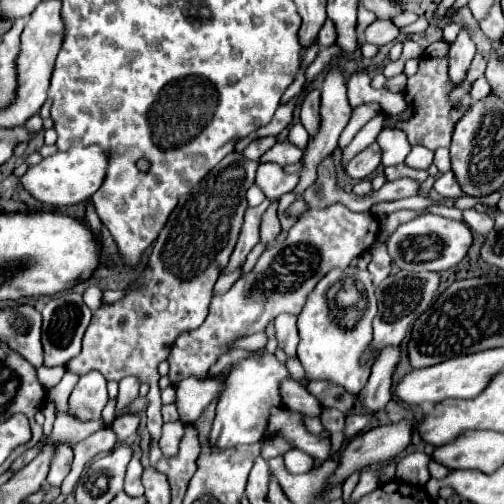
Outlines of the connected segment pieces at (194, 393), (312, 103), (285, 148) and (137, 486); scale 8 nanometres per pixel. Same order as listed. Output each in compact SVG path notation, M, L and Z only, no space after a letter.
M188 377L176 385L176 407L180 413L180 419L184 423L194 423L204 407L212 401L214 395L222 393L224 387L220 387L212 377L200 379L200 377Z
M308 91L300 105L300 121L306 127L308 135L314 137L320 127L320 91Z
M280 141L276 143L268 153L262 155L262 163L266 161L272 161L272 163L278 163L278 165L292 165L292 163L298 163L302 159L302 151L298 147L294 147L292 143L288 141Z
M136 447L134 451L134 457L132 461L128 463L128 471L126 471L126 481L124 481L124 491L132 497L140 497L144 493L144 485L142 485L142 479L140 479L140 473L144 471L144 465L140 463L140 457L142 457L142 451Z

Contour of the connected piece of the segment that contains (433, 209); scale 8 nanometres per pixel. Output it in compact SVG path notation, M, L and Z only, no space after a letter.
M432 205L428 207L428 211L430 213L434 213L437 215L442 215L444 217L448 217L450 219L455 219L458 221L462 221L463 214L462 210L456 208L456 207L449 207L446 205Z

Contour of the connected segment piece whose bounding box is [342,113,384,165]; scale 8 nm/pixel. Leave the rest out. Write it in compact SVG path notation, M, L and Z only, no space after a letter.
M384 113L376 115L374 119L370 119L370 121L358 131L358 135L352 139L352 143L350 143L348 147L344 147L342 165L344 165L348 159L352 159L358 151L362 151L362 149L366 149L370 143L374 143L376 137L378 137L378 133L382 131L382 125L384 125Z

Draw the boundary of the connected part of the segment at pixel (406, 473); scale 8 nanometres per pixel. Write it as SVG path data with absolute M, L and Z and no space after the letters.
M408 453L408 455L404 455L404 457L398 461L396 479L398 479L398 481L404 481L404 483L408 483L408 485L424 487L424 485L428 483L428 479L430 479L428 463L430 463L430 457L428 457L426 453Z

